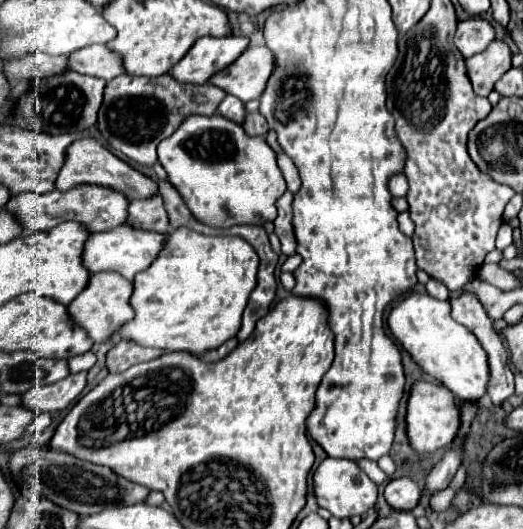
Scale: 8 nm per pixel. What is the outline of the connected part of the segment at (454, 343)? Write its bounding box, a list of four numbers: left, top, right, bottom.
[388,294,490,404]

